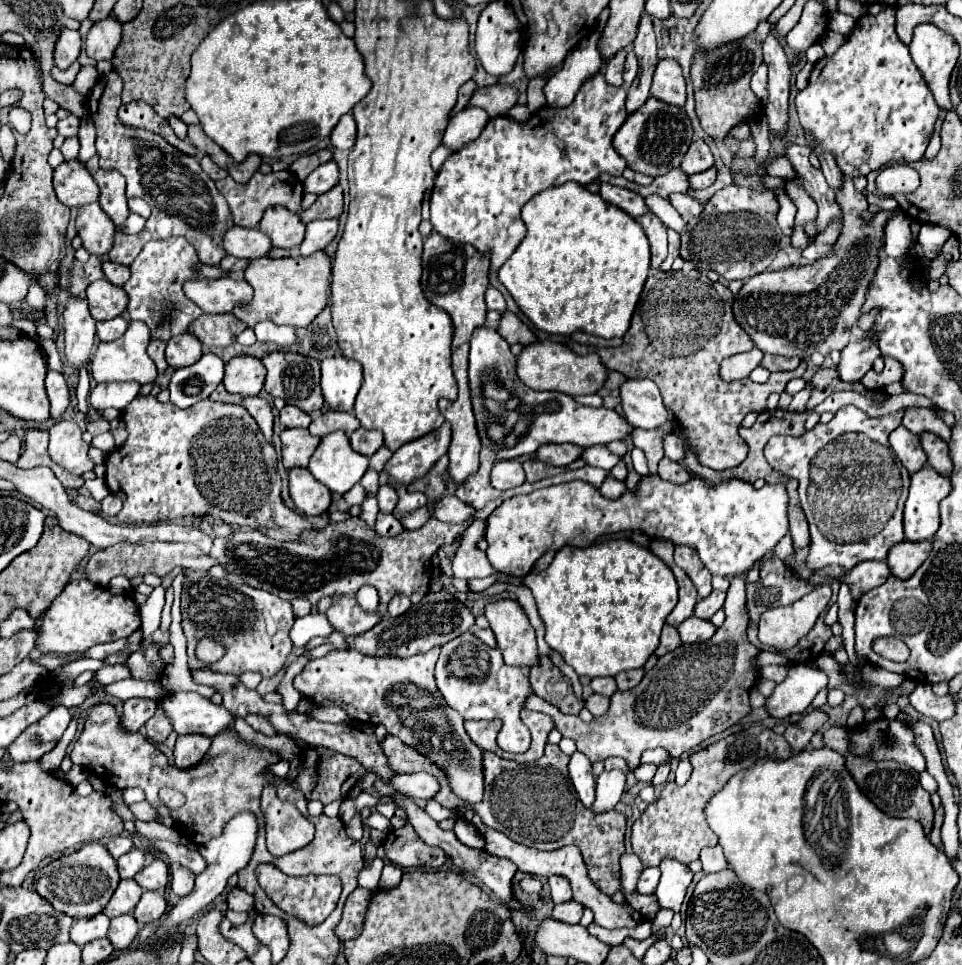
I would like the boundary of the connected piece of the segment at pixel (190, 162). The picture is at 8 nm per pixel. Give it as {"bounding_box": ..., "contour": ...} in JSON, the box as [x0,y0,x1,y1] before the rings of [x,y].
{"bounding_box":[88,71,234,267],"contour":[[[110,71],[108,75],[100,77],[88,93],[88,113],[98,131],[96,149],[100,157],[100,169],[122,173],[126,177],[126,195],[144,199],[152,209],[152,215],[148,217],[146,227],[140,233],[124,237],[116,235],[114,247],[108,257],[114,263],[122,263],[128,267],[148,241],[182,235],[196,247],[200,259],[204,259],[206,265],[218,265],[226,255],[220,245],[220,237],[224,235],[224,229],[230,229],[234,225],[226,199],[216,189],[214,181],[200,169],[200,163],[192,155],[174,149],[164,137],[156,135],[154,131],[128,127],[118,119],[118,109],[122,105],[120,91],[120,75],[116,71]]]}

